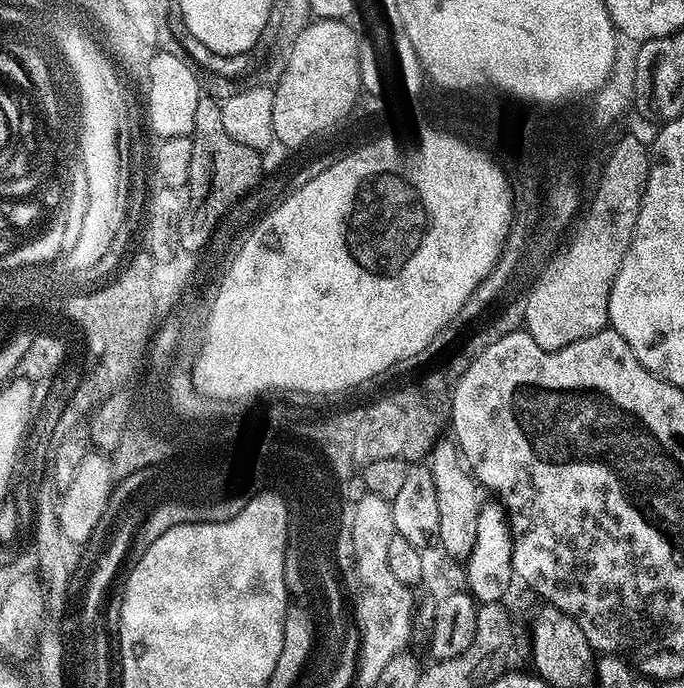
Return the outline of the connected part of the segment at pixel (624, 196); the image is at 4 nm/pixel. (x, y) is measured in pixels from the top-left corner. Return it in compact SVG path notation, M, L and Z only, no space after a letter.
M632 135L624 137L619 151L612 157L611 167L603 175L603 187L598 188L599 199L584 231L580 232L572 251L553 264L541 280L540 288L530 294L529 305L524 308L525 318L531 320L533 332L542 347L548 350L565 348L609 327L608 299L636 232L653 163L647 143Z

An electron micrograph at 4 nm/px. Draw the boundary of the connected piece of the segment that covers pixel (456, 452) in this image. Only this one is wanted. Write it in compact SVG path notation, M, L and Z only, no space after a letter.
M441 438L432 447L426 457L426 463L430 474L434 478L434 490L438 493L438 544L444 547L456 561L463 561L474 550L474 540L478 538L478 514L482 503L481 485L468 462L460 452L460 445L452 438Z

